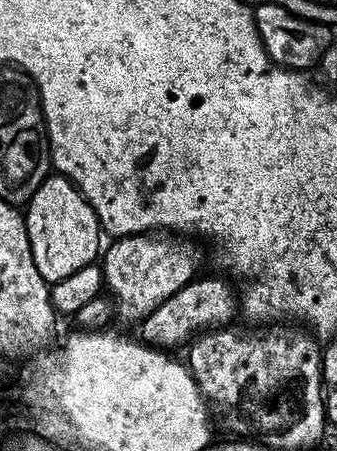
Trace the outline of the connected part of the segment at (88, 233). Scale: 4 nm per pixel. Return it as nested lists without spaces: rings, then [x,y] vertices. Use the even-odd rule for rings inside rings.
[[[61,174],[47,175],[42,185],[34,191],[32,198],[24,205],[28,242],[32,246],[32,262],[36,262],[36,270],[40,270],[40,278],[54,285],[68,274],[76,274],[76,270],[84,270],[84,266],[95,263],[99,259],[100,249],[104,244],[104,233],[98,224],[96,214],[84,194],[67,176]]]

